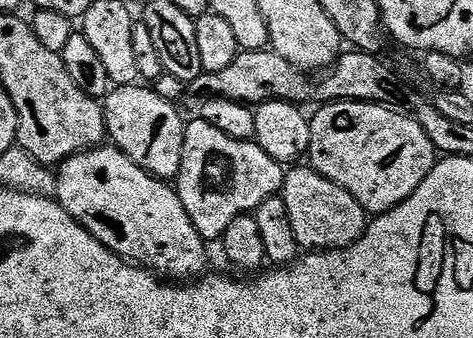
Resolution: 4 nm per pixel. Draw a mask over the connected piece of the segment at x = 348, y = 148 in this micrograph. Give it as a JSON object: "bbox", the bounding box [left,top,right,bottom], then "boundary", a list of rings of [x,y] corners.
{"bbox":[309,101,437,215],"boundary":[[[332,101],[324,104],[310,118],[311,122],[311,151],[309,154],[309,164],[311,168],[317,170],[325,179],[337,183],[337,187],[345,187],[357,203],[369,215],[378,215],[388,213],[393,207],[397,207],[429,175],[429,171],[437,160],[435,145],[409,119],[405,114],[400,113],[397,109],[390,109],[388,105],[374,105],[371,101]]]}

